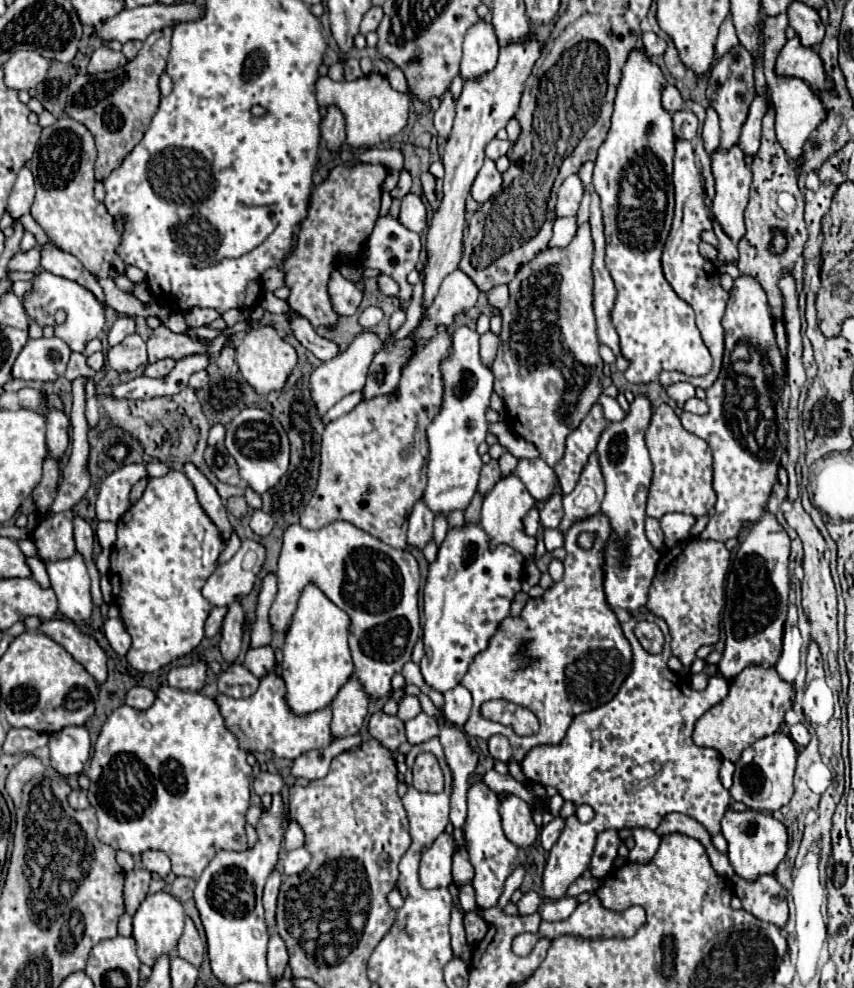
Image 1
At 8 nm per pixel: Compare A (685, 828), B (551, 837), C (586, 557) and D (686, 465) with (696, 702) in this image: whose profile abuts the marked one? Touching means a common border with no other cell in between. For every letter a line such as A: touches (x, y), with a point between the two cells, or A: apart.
A: touches (687, 816)
B: touches (557, 837)
C: touches (598, 706)
D: apart

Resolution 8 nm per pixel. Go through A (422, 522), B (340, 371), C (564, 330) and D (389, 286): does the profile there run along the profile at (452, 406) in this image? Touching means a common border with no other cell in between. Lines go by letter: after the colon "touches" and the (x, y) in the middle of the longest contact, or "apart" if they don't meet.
A: touches (428, 506)
B: apart
C: touches (494, 378)
D: apart

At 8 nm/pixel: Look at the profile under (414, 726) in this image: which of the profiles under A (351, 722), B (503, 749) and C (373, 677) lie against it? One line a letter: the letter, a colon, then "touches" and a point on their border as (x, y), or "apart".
A: apart
B: apart
C: apart

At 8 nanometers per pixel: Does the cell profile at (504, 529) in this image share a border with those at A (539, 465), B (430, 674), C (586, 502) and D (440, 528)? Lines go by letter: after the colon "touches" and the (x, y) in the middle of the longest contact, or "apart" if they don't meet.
A: touches (525, 487)
B: touches (501, 543)
C: apart
D: apart

